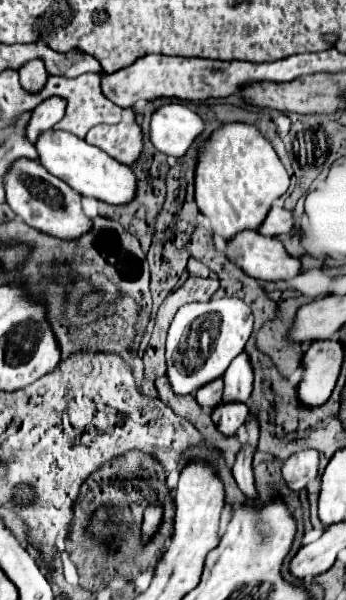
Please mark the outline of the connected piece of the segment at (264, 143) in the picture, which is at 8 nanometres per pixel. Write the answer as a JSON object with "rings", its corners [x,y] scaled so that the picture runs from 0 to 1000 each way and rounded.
{"rings":[[[639,208],[581,245],[564,285],[564,335],[575,352],[610,368],[616,388],[645,402],[668,402],[708,382],[749,385],[783,338],[824,325],[829,315],[835,292],[818,272],[783,238],[731,208]]]}

